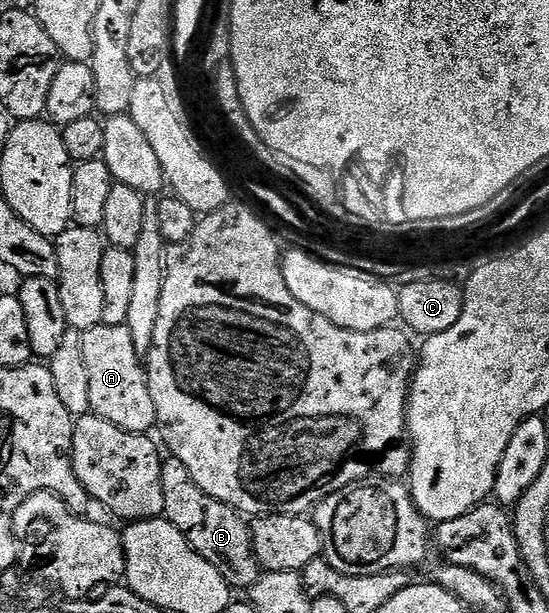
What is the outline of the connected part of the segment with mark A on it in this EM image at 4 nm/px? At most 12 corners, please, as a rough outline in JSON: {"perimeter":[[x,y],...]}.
{"perimeter":[[126,325],[83,334],[91,412],[156,428],[147,371]]}

